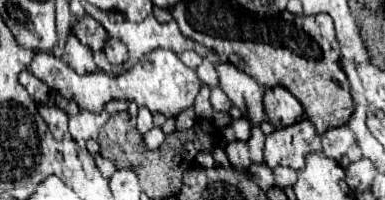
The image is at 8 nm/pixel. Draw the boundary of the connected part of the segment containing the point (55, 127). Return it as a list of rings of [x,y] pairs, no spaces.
[[[39,105],[39,115],[45,119],[51,135],[55,139],[63,139],[65,131],[67,131],[67,113],[63,113],[57,107],[47,107],[47,105]]]

